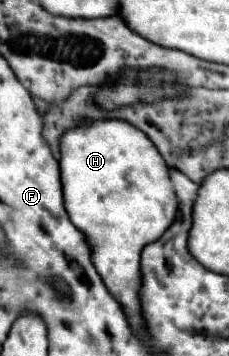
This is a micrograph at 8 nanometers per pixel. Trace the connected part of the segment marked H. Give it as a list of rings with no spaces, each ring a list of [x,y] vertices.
[[[97,121],[75,127],[61,137],[61,181],[65,209],[73,225],[85,235],[91,247],[91,259],[109,293],[121,303],[135,335],[149,337],[147,321],[141,309],[141,249],[153,243],[173,225],[177,217],[177,195],[169,179],[169,167],[149,137],[127,121]]]

